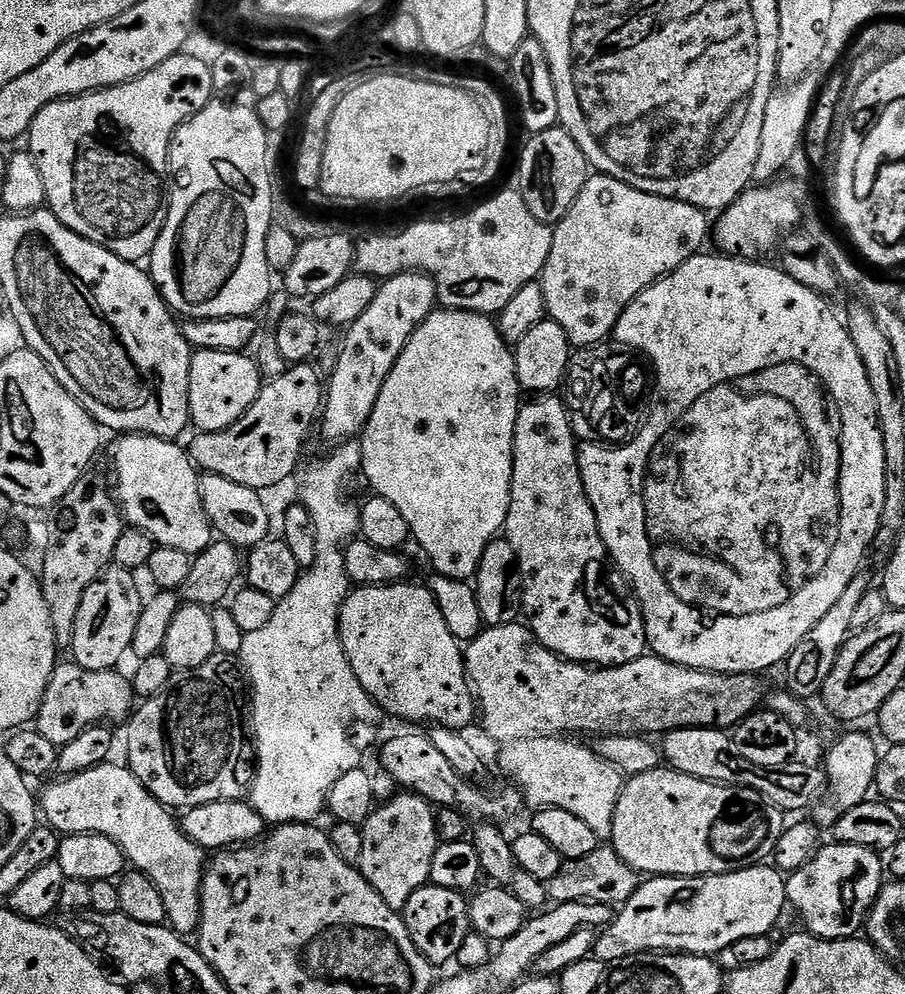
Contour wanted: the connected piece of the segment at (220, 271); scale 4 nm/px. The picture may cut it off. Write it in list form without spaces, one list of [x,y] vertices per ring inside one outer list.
[[[214,98],[198,114],[194,114],[172,136],[172,145],[168,151],[167,167],[172,168],[176,175],[176,185],[171,185],[170,199],[168,200],[168,216],[164,220],[164,229],[154,246],[150,257],[150,275],[155,282],[160,297],[168,304],[177,317],[187,318],[189,321],[217,320],[231,316],[255,317],[256,311],[268,300],[272,292],[274,273],[266,262],[266,234],[274,226],[272,219],[272,176],[268,173],[268,140],[270,134],[262,126],[255,107],[244,104],[227,104],[224,98]]]

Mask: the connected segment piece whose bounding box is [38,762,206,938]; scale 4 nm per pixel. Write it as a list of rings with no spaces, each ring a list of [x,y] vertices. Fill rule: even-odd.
[[[105,762],[94,766],[85,772],[79,772],[76,776],[65,776],[63,778],[56,778],[51,781],[52,785],[45,790],[44,793],[39,793],[38,808],[46,819],[47,827],[53,828],[58,834],[64,836],[73,836],[74,834],[102,834],[106,838],[110,838],[114,842],[118,842],[118,846],[124,852],[124,859],[135,871],[141,872],[146,878],[150,878],[150,882],[154,882],[154,886],[158,886],[158,894],[162,894],[162,906],[166,906],[166,914],[168,915],[167,923],[170,925],[173,932],[179,932],[181,936],[188,938],[199,929],[200,926],[200,887],[204,881],[204,873],[206,871],[206,856],[205,849],[197,846],[191,838],[184,833],[183,827],[178,823],[171,811],[165,808],[162,802],[158,802],[150,794],[150,790],[146,790],[146,786],[142,786],[142,782],[132,772],[132,769],[125,766],[123,763],[112,764],[113,762]]]

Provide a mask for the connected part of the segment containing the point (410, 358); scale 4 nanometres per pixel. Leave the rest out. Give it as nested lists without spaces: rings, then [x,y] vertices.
[[[437,310],[428,315],[426,322],[422,322],[422,326],[418,326],[418,330],[414,330],[414,334],[410,338],[410,342],[406,342],[406,350],[402,350],[402,354],[398,358],[398,362],[394,362],[394,370],[390,370],[390,378],[386,378],[386,382],[382,386],[382,394],[378,394],[378,402],[374,402],[374,410],[368,419],[368,425],[359,437],[360,444],[360,460],[358,456],[358,464],[364,467],[364,476],[368,479],[368,484],[372,487],[371,491],[377,496],[386,498],[386,502],[390,502],[397,510],[402,513],[402,518],[406,518],[406,526],[410,533],[411,539],[416,540],[416,544],[422,551],[428,555],[428,560],[432,563],[432,572],[437,576],[445,576],[450,579],[458,579],[462,581],[471,581],[478,570],[478,562],[482,562],[482,553],[486,550],[486,546],[490,546],[490,542],[497,539],[503,533],[504,523],[506,522],[506,514],[510,510],[510,490],[512,489],[512,463],[514,462],[514,434],[516,433],[516,423],[518,422],[518,414],[522,407],[522,393],[520,383],[516,377],[516,358],[513,349],[500,336],[500,331],[496,329],[495,323],[487,315],[478,312],[457,312],[455,310]]]

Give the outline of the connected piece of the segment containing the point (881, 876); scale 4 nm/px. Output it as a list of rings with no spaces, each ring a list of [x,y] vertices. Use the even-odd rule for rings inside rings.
[[[828,842],[812,858],[787,877],[787,903],[796,907],[798,915],[804,919],[803,927],[820,940],[851,940],[856,932],[868,923],[874,902],[880,896],[880,890],[886,883],[886,873],[881,853],[866,846],[850,846]]]

